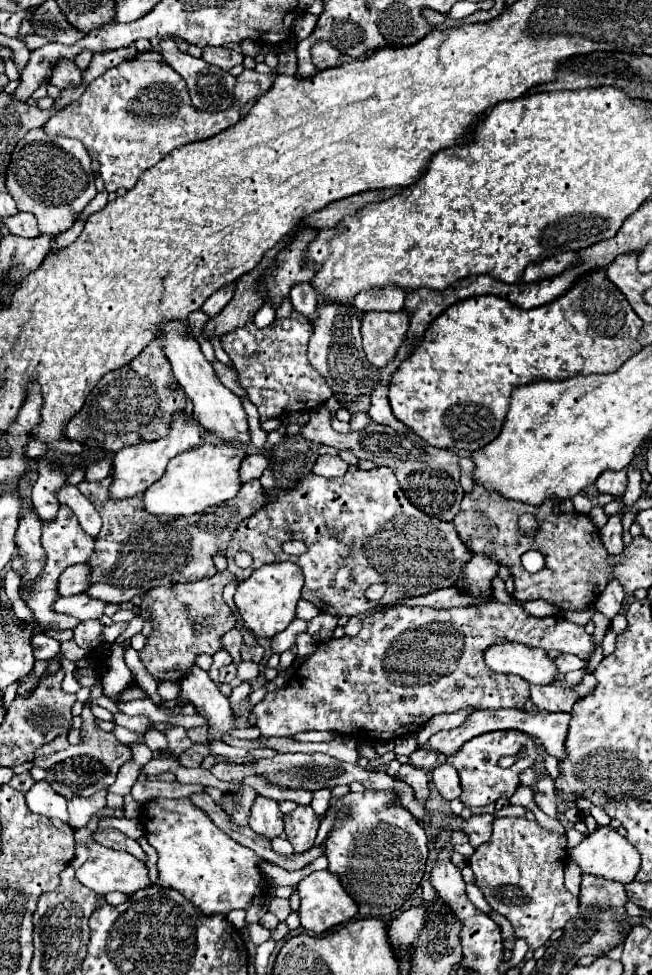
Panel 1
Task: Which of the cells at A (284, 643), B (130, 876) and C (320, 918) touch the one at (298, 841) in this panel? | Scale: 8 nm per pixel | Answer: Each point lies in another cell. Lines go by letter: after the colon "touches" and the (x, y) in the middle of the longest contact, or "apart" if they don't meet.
A: apart
B: apart
C: apart

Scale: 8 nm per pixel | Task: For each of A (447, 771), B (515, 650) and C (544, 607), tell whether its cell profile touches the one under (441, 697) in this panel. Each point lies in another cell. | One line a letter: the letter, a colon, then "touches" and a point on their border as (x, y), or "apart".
A: apart
B: touches (510, 673)
C: touches (536, 615)

